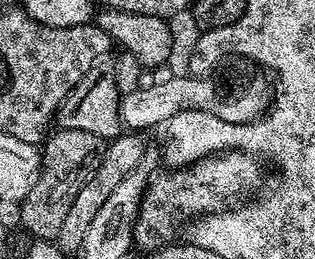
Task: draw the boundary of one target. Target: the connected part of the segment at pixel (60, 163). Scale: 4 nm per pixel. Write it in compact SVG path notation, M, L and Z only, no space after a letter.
M63 128L49 133L42 146L40 156L40 174L32 186L32 191L19 203L20 222L32 233L36 240L56 240L62 232L66 212L74 204L74 196L82 192L82 184L94 176L98 164L104 155L105 139L90 132L78 132Z

